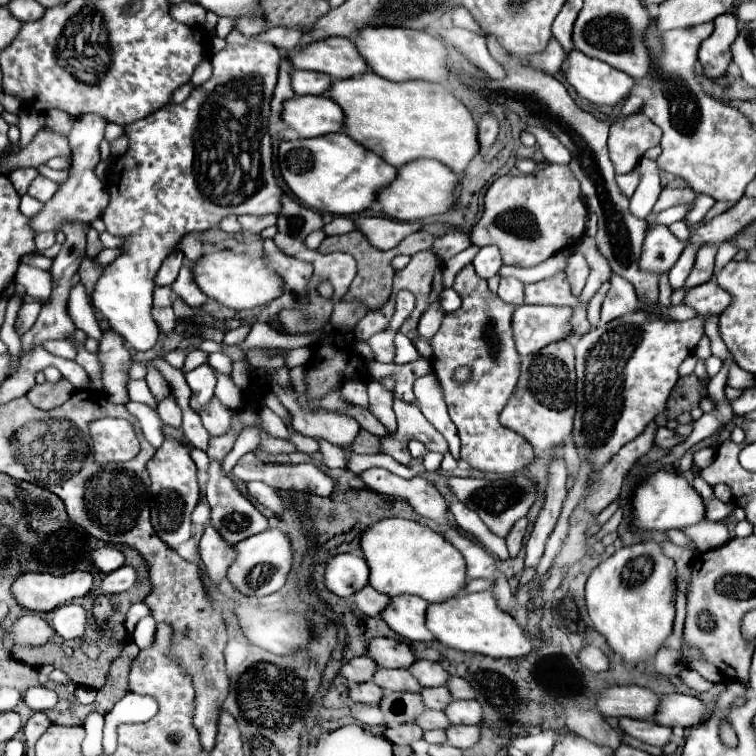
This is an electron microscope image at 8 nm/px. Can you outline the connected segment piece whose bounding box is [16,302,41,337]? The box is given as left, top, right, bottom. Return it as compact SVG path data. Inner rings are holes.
M38 302L24 303L18 311L18 318L22 324L16 331L21 337L23 336L36 322L36 319L41 311L41 304Z

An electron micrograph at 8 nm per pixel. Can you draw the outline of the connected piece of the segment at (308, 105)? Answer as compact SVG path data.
M301 95L285 101L283 121L301 137L321 137L343 131L343 109L329 97Z

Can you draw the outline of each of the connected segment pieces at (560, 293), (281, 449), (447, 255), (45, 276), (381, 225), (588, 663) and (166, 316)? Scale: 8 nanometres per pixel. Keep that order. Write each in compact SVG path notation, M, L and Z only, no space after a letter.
M557 273L551 279L543 279L543 281L525 285L525 303L531 303L531 305L553 303L553 305L577 307L579 305L579 297L571 293L567 275L565 273Z
M261 433L261 445L259 445L259 451L267 451L267 453L291 453L291 451L295 451L295 447L293 447L289 441L273 439L273 437Z
M455 231L455 233L449 233L449 235L437 237L437 239L435 239L435 245L433 245L433 251L435 251L435 255L445 263L445 261L449 261L451 257L455 257L457 253L465 251L469 245L471 245L471 243L469 243L467 233Z
M21 263L19 271L15 275L15 281L27 287L27 295L39 297L43 301L47 301L51 295L51 273L39 269L39 267Z
M355 217L355 227L373 247L383 251L393 249L401 239L407 237L407 223L387 217Z
M593 645L583 647L583 651L579 655L581 655L581 661L585 663L585 667L589 667L591 671L607 671L609 669L607 655Z
M153 307L151 315L153 315L159 331L165 331L165 333L173 331L173 327L175 327L175 313L173 313L171 307Z

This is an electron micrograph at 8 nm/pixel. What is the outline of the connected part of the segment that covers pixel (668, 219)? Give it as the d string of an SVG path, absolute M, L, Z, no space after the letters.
M677 205L677 207L665 209L663 213L659 213L659 215L657 215L657 219L655 219L653 227L655 227L657 223L661 223L661 225L671 225L673 221L685 219L685 217L687 217L687 213L689 213L689 205Z

